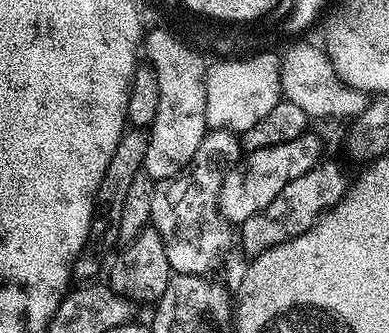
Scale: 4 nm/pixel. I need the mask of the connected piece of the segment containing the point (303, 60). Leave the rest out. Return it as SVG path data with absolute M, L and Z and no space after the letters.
M293 45L286 53L280 54L281 59L281 91L284 100L295 103L295 107L303 107L303 111L310 119L317 117L334 117L341 121L344 117L356 119L365 112L367 104L366 94L348 84L340 75L337 74L337 68L329 60L324 48L316 49L313 45Z

